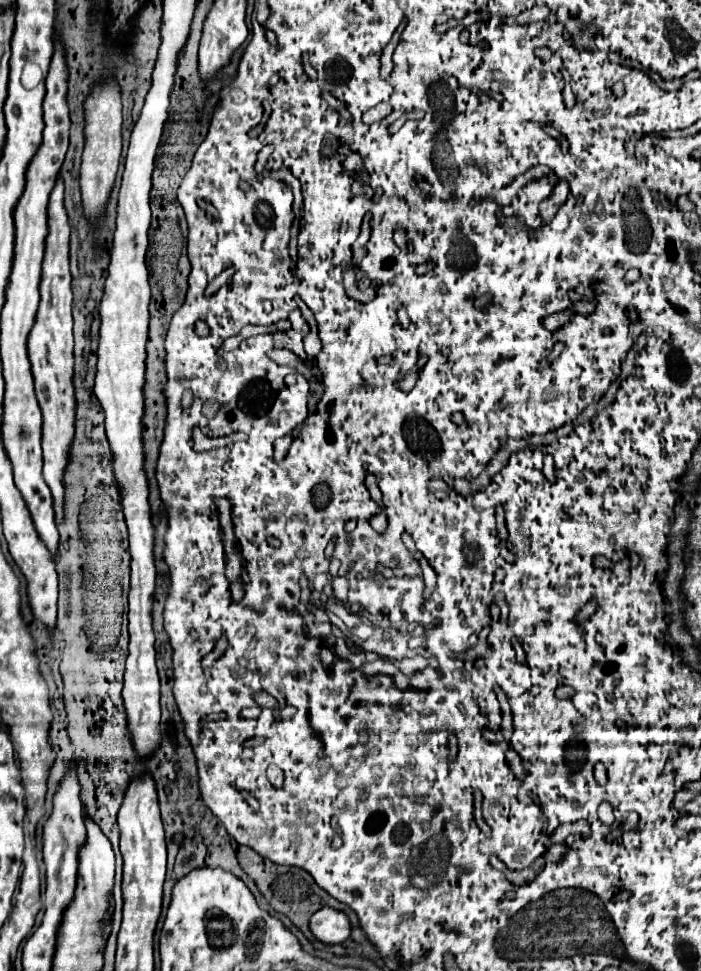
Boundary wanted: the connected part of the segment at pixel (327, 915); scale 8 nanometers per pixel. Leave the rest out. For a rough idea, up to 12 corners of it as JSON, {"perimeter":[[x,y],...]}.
{"perimeter":[[327,906],[309,918],[323,944],[341,944],[351,934],[349,918]]}

